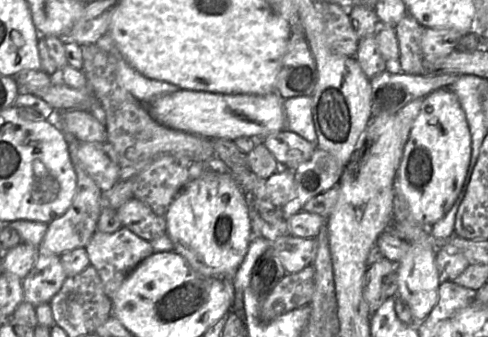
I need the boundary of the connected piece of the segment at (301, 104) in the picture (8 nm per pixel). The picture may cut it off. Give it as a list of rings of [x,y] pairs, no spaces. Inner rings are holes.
[[[312,96],[284,99],[286,130],[296,133],[311,143],[318,143],[313,122]]]

